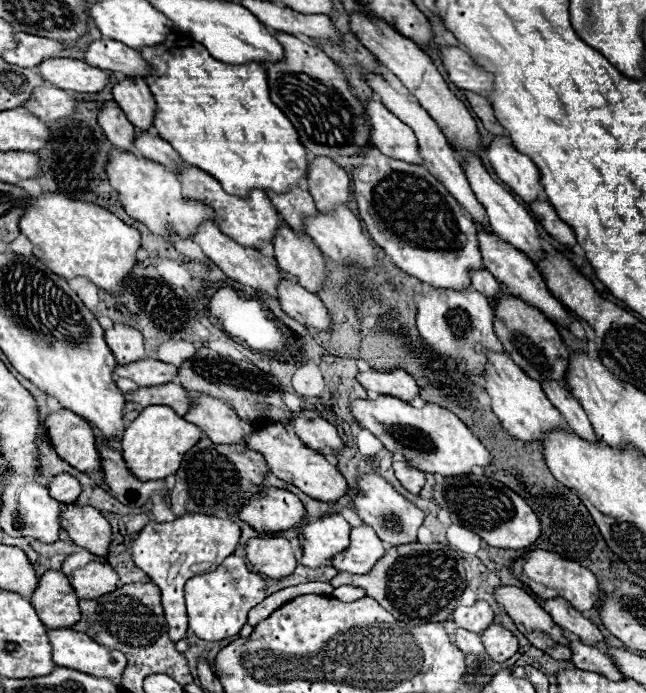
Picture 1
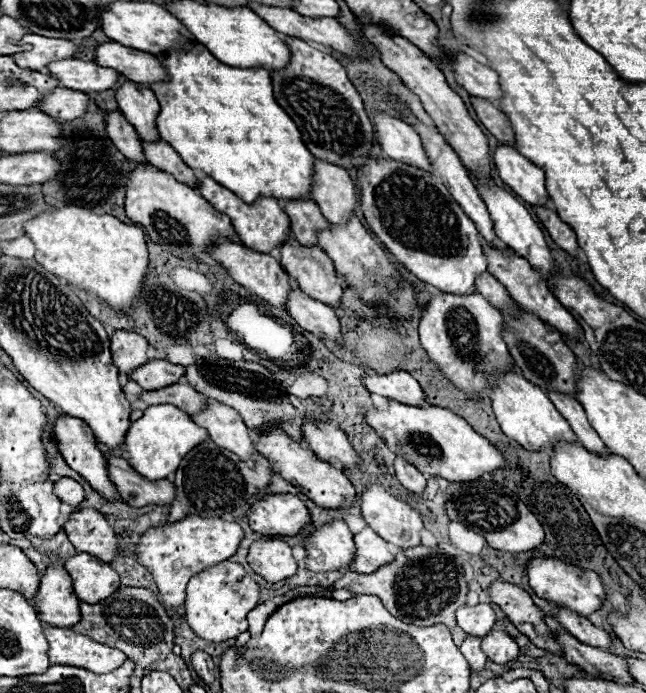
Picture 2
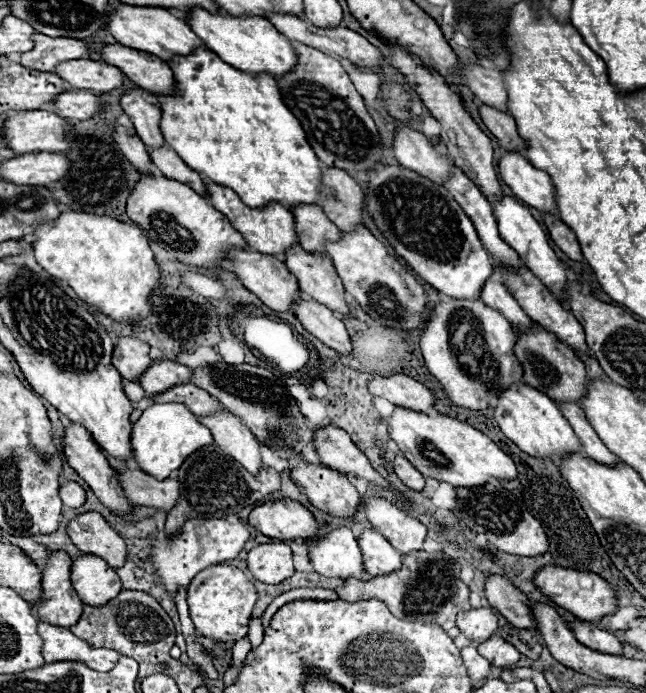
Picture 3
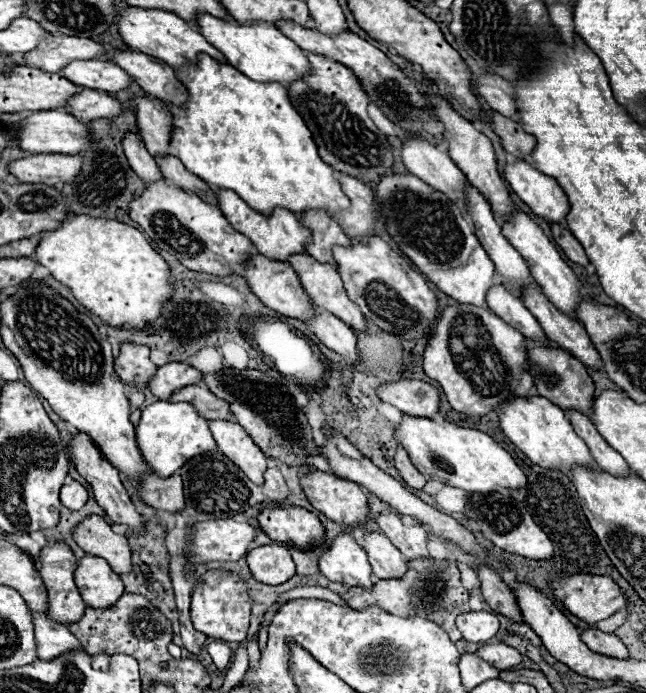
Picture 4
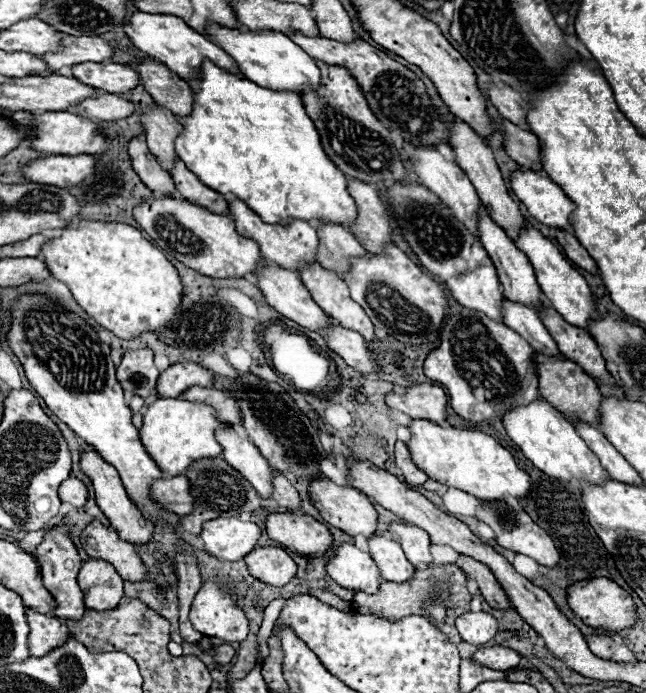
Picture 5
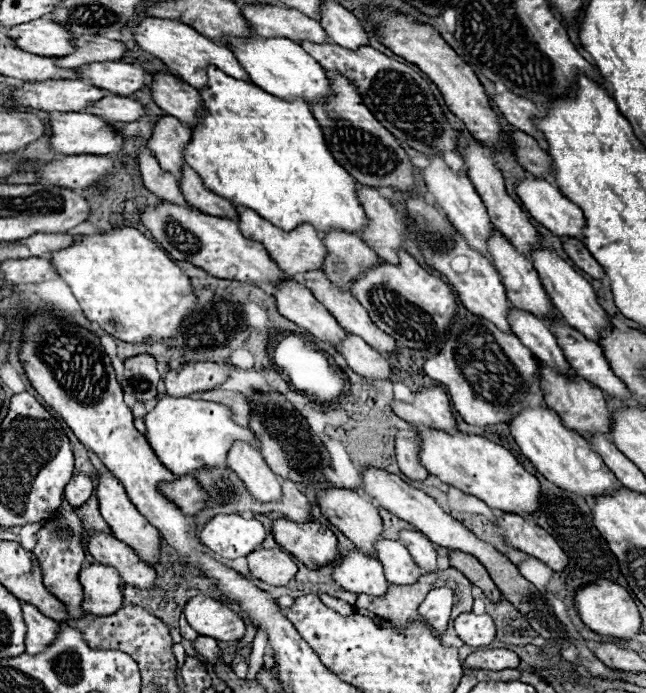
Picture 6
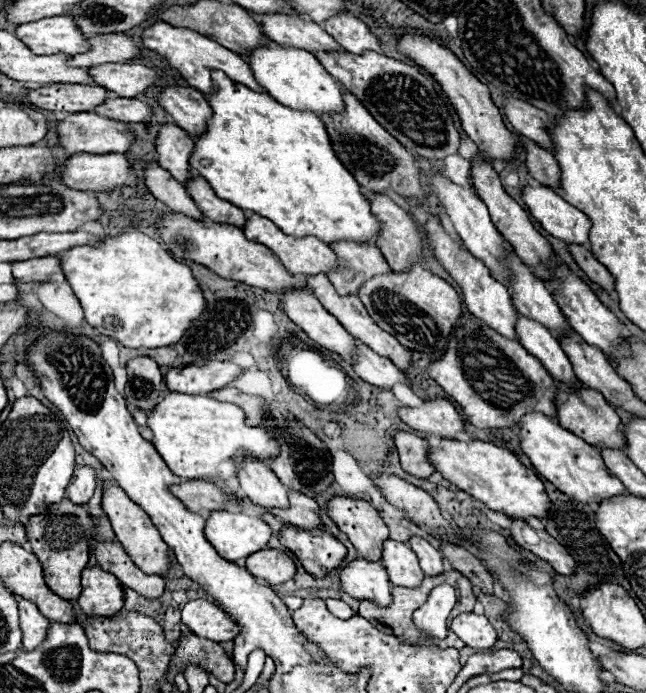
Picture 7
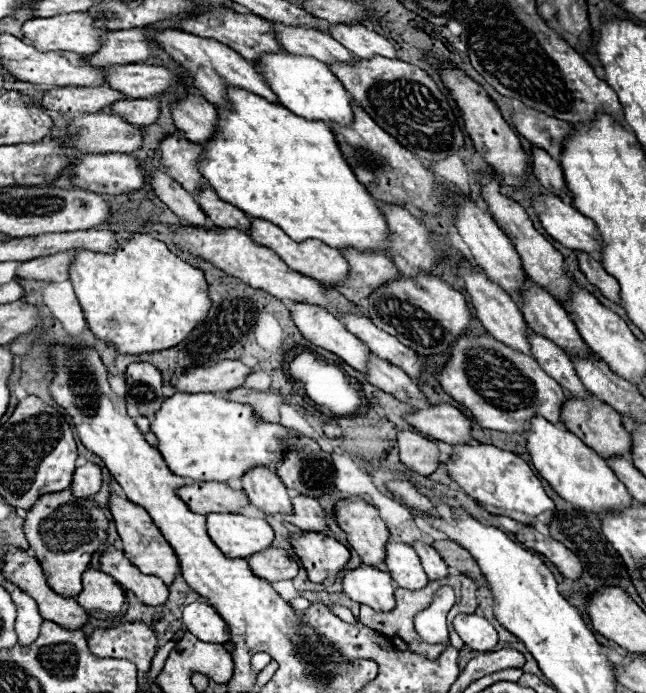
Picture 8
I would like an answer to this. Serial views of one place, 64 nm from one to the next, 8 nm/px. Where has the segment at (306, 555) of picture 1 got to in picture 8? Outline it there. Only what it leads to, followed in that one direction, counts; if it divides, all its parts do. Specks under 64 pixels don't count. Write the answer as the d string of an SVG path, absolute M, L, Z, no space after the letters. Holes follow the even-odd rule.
M360 564L356 570L348 570L342 578L344 594L352 600L366 604L378 612L386 612L394 608L394 584L388 572Z

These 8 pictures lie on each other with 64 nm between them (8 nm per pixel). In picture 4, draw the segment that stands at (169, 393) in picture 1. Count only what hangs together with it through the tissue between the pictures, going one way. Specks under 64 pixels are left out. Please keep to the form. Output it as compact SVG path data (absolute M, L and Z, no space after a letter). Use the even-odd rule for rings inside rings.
M198 384L184 386L184 388L176 390L168 400L172 400L172 402L190 402L208 420L228 420L232 416L230 406L228 406L226 400L216 398L212 392L208 392L208 388L198 386Z

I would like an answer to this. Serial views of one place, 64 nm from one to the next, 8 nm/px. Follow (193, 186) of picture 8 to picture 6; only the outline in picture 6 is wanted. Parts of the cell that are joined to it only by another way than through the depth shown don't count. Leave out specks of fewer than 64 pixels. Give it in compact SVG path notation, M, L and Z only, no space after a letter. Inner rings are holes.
M162 114L156 120L156 126L148 140L148 148L154 152L156 160L160 162L160 168L176 176L184 164L182 148L184 144L188 144L188 140L190 140L190 128L184 126L180 120Z

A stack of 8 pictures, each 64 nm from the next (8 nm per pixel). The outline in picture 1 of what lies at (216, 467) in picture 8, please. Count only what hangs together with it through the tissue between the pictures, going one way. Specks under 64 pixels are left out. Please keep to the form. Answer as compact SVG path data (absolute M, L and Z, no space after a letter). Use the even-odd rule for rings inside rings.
M146 406L140 416L128 424L124 436L122 436L122 456L128 466L128 470L142 482L148 480L162 480L170 474L174 474L180 466L182 456L200 440L204 438L204 432L180 418L172 408L168 406Z

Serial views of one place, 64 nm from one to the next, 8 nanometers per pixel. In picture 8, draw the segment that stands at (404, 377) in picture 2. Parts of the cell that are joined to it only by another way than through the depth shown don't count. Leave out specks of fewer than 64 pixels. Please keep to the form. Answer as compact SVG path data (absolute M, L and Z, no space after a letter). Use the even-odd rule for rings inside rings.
M434 404L412 414L404 414L404 420L418 432L442 440L446 444L470 444L470 424L472 420L464 416L452 404Z

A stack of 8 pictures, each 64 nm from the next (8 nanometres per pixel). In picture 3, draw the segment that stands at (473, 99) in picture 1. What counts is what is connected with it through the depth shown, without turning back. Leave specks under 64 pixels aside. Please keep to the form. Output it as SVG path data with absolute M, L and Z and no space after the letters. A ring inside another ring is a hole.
M478 104L478 110L480 110L482 122L498 138L498 144L502 148L512 150L512 152L524 152L526 150L526 144L518 136L516 122L514 122L514 118L510 114L500 112L500 110L496 110L496 108L488 106L488 104Z

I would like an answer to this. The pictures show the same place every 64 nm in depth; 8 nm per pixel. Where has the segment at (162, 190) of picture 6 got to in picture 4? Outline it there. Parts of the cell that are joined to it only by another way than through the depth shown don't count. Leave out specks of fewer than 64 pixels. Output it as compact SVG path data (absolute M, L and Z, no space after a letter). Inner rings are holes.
M128 132L124 138L122 138L122 148L124 148L124 154L132 166L132 170L146 182L146 184L152 184L156 180L164 180L156 160L152 154L148 154L144 142L140 140L138 134L134 132Z

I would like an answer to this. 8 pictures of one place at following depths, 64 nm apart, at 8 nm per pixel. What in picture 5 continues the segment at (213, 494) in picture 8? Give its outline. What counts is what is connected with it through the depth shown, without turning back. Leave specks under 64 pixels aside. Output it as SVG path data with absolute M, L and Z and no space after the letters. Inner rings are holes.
M186 476L160 478L152 482L152 500L160 504L164 510L174 512L178 516L186 516L192 512L192 496L188 488Z

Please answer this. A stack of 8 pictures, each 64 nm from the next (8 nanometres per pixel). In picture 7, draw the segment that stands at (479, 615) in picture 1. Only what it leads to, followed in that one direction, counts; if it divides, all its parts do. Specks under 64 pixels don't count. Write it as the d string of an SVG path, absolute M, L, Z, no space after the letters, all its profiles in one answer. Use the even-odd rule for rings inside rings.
M472 612L460 614L452 620L450 628L466 646L476 650L486 650L496 642L496 630L492 628L486 616L478 616Z

